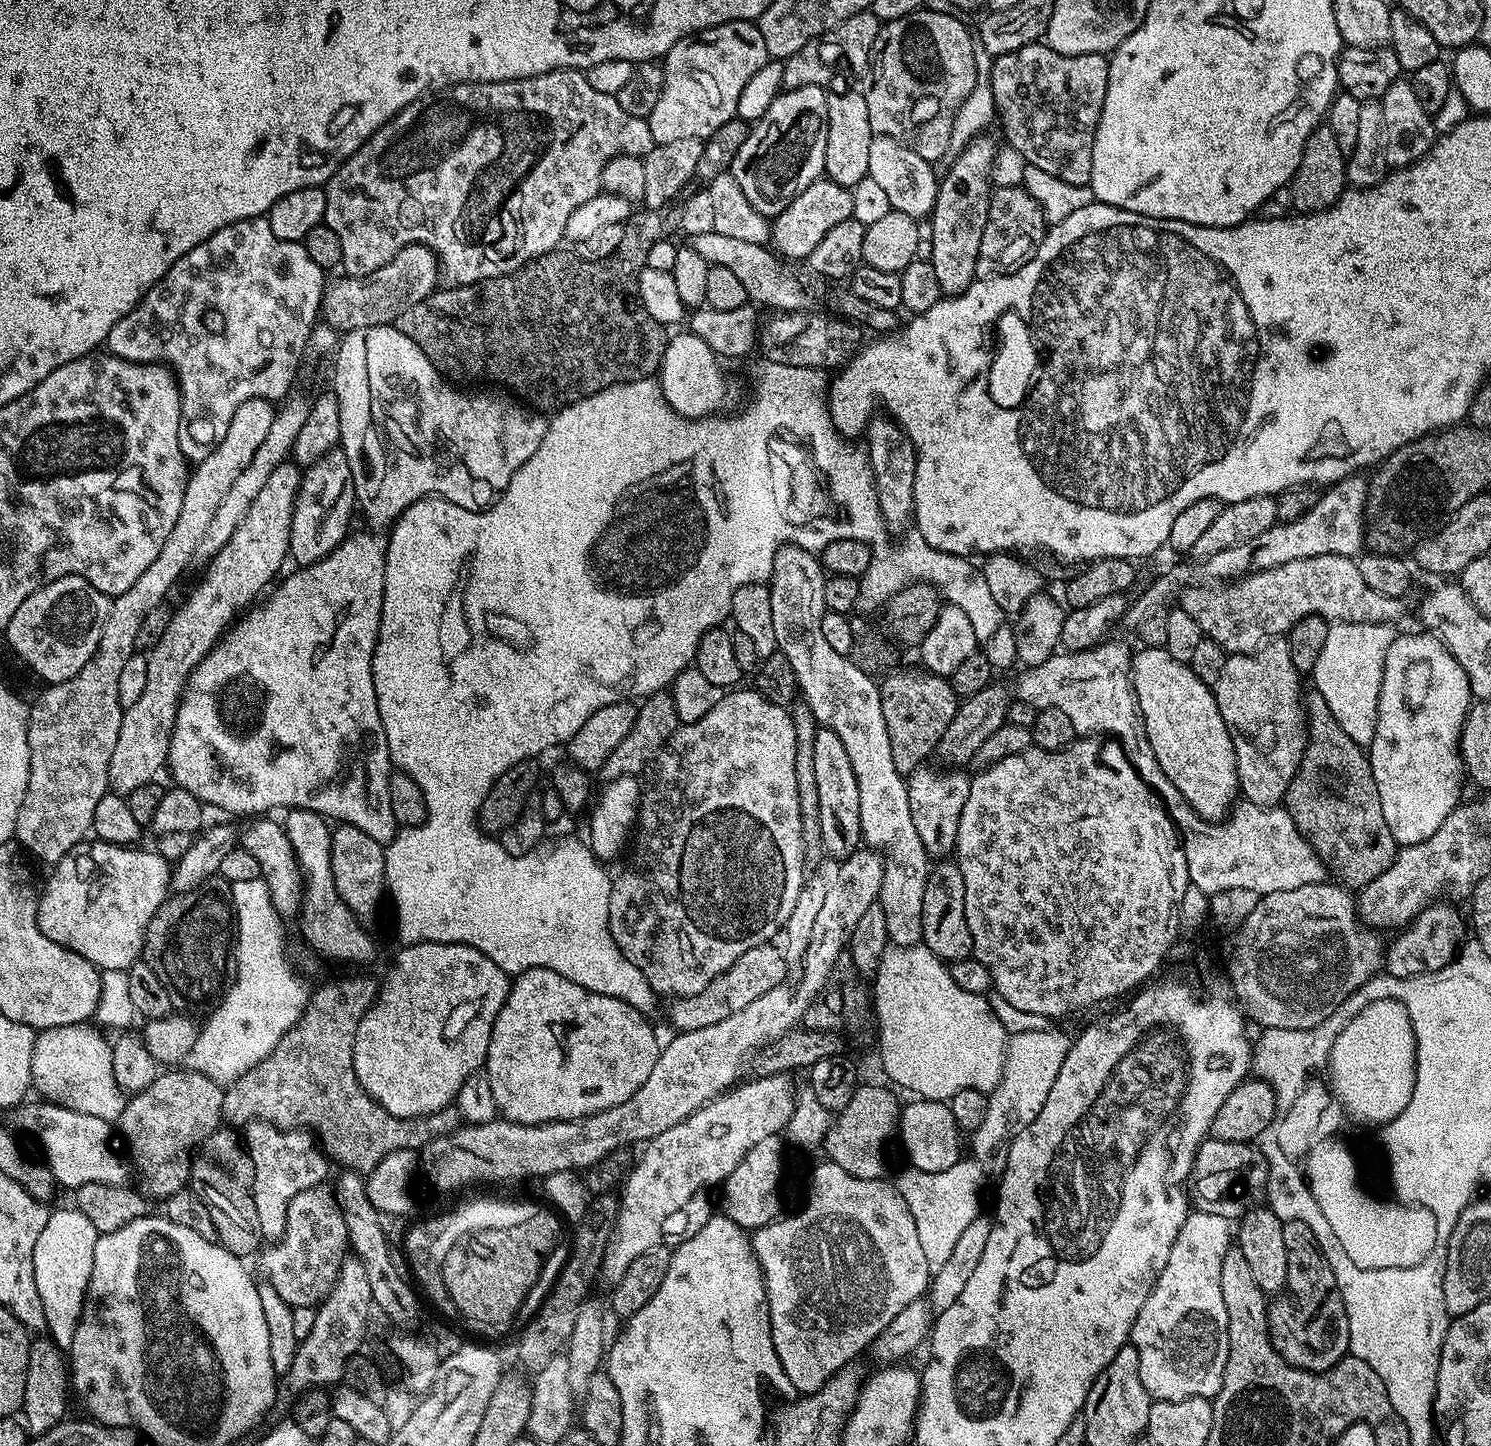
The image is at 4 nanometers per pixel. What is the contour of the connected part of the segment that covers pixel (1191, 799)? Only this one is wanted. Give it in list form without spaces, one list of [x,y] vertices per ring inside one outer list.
[[[1141,647],[1132,657],[1132,689],[1136,692],[1136,704],[1140,708],[1140,716],[1144,719],[1144,729],[1146,730],[1146,738],[1150,742],[1150,750],[1154,750],[1154,754],[1158,758],[1158,766],[1162,766],[1162,771],[1166,774],[1166,778],[1170,778],[1170,782],[1174,782],[1174,786],[1178,786],[1178,790],[1182,794],[1182,798],[1186,798],[1186,802],[1194,809],[1203,820],[1211,820],[1219,822],[1231,813],[1234,805],[1238,800],[1238,774],[1236,773],[1236,755],[1234,754],[1234,742],[1230,738],[1230,730],[1226,730],[1226,722],[1222,722],[1222,710],[1218,710],[1218,702],[1216,701],[1216,693],[1206,683],[1202,682],[1202,678],[1198,678],[1198,674],[1194,674],[1194,670],[1187,663],[1172,658],[1171,654],[1165,647],[1149,648]]]

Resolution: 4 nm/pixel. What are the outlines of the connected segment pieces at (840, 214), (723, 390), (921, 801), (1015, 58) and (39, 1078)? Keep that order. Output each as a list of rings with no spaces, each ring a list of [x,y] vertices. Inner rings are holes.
[[[827,178],[810,182],[810,186],[806,186],[806,190],[802,190],[802,194],[798,194],[798,198],[794,198],[794,202],[790,202],[790,206],[786,206],[786,210],[782,210],[771,221],[771,247],[785,261],[807,261],[808,256],[818,246],[818,242],[822,242],[822,237],[832,227],[838,226],[838,222],[852,219],[853,210],[854,198],[851,188],[838,186],[838,182]]]
[[[681,330],[669,339],[660,363],[658,384],[667,407],[688,420],[699,420],[701,416],[719,413],[728,404],[728,380],[720,369],[721,361],[716,352],[702,342],[693,332]]]
[[[921,766],[907,777],[910,794],[910,818],[914,818],[914,830],[922,838],[922,846],[930,858],[948,858],[955,853],[958,838],[958,818],[962,818],[962,806],[970,795],[972,781],[964,770],[945,770]]]
[[[1043,42],[1027,44],[1010,54],[995,57],[990,64],[990,87],[1006,144],[1022,154],[1026,164],[1033,164],[1064,183],[1080,187],[1091,185],[1094,138],[1106,98],[1108,62],[1109,57],[1104,54],[1058,54]]]
[[[80,1032],[68,1045],[51,1040],[51,1035],[36,1037],[33,1050],[32,1083],[45,1101],[63,1104],[82,1114],[94,1114],[109,1122],[119,1121],[126,1103],[125,1093],[118,1086],[112,1065],[112,1046],[109,1037],[96,1032]]]

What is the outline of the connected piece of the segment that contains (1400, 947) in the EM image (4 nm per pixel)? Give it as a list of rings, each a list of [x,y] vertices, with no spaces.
[[[1433,902],[1417,914],[1403,929],[1404,937],[1396,945],[1389,947],[1386,952],[1386,972],[1400,980],[1410,976],[1424,976],[1427,972],[1442,970],[1450,961],[1455,960],[1461,947],[1460,935],[1466,928],[1466,920],[1460,917],[1456,908],[1451,908],[1445,902]]]

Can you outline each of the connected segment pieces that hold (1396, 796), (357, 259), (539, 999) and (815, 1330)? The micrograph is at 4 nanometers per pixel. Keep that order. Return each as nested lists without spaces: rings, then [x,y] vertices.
[[[1428,630],[1419,631],[1414,633],[1413,636],[1397,635],[1393,639],[1390,650],[1386,650],[1386,662],[1382,674],[1382,690],[1378,700],[1376,733],[1370,747],[1367,749],[1368,761],[1374,774],[1374,782],[1378,786],[1378,798],[1382,798],[1382,815],[1386,817],[1386,826],[1390,826],[1390,834],[1394,834],[1397,845],[1400,846],[1426,842],[1426,838],[1430,838],[1430,834],[1434,834],[1434,830],[1438,830],[1438,826],[1442,826],[1442,822],[1446,822],[1446,818],[1450,818],[1452,811],[1460,807],[1462,803],[1460,791],[1463,790],[1464,784],[1466,785],[1466,769],[1463,757],[1460,754],[1460,735],[1468,717],[1468,709],[1474,703],[1470,682],[1466,678],[1466,670],[1462,670],[1462,666],[1458,666],[1454,654],[1450,654],[1450,650],[1441,642],[1439,636]]]
[[[559,68],[525,80],[453,84],[435,94],[425,94],[413,104],[407,104],[394,119],[386,121],[359,150],[344,160],[343,166],[328,179],[324,188],[324,223],[330,230],[334,230],[334,234],[338,234],[338,242],[342,242],[342,268],[349,276],[365,276],[378,270],[378,266],[386,266],[386,262],[390,262],[394,254],[398,254],[398,250],[408,244],[426,244],[436,253],[439,267],[448,271],[449,285],[477,284],[490,278],[509,276],[519,268],[525,268],[531,260],[553,251],[559,245],[556,243],[564,240],[566,222],[570,219],[570,214],[574,214],[574,210],[582,206],[582,202],[590,202],[590,198],[602,191],[602,166],[606,166],[606,162],[610,162],[610,158],[615,156],[643,158],[652,147],[654,145],[647,119],[626,114],[626,110],[618,106],[615,96],[594,90],[587,75],[574,68]]]
[[[531,968],[519,973],[511,981],[508,997],[494,1022],[494,1030],[488,1047],[488,1059],[486,1061],[486,1075],[490,1086],[494,1090],[494,1102],[497,1113],[505,1120],[513,1120],[515,1124],[549,1124],[555,1120],[580,1120],[590,1114],[598,1114],[626,1102],[646,1078],[650,1078],[650,1070],[654,1070],[654,1062],[660,1056],[661,1041],[656,1041],[656,1032],[648,1025],[649,1017],[643,1012],[634,1010],[626,1002],[622,1002],[613,996],[606,994],[594,994],[588,992],[578,982],[570,978],[564,978],[549,968]]]
[[[823,1162],[812,1172],[812,1181],[808,1184],[808,1201],[804,1208],[797,1210],[793,1216],[787,1214],[766,1225],[764,1228],[755,1229],[751,1233],[752,1253],[760,1263],[760,1273],[764,1276],[764,1289],[768,1299],[768,1313],[770,1314],[770,1330],[774,1338],[774,1350],[778,1354],[778,1362],[782,1362],[782,1370],[786,1378],[795,1388],[806,1390],[807,1392],[817,1392],[818,1389],[834,1373],[841,1368],[847,1368],[853,1363],[852,1359],[863,1350],[864,1347],[875,1345],[876,1340],[894,1322],[895,1316],[903,1308],[910,1306],[910,1302],[921,1299],[927,1293],[930,1283],[930,1273],[926,1266],[926,1254],[922,1254],[922,1245],[918,1243],[918,1226],[914,1226],[914,1218],[906,1206],[906,1202],[900,1196],[900,1191],[896,1189],[895,1183],[887,1179],[867,1180],[866,1178],[854,1178],[842,1170],[842,1166],[831,1162]]]

